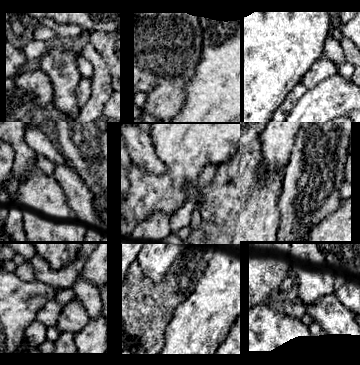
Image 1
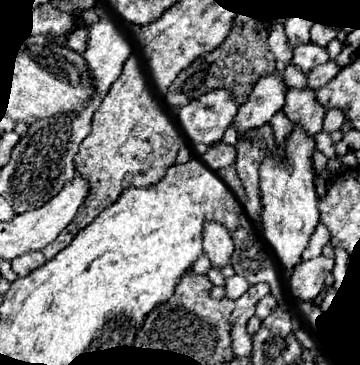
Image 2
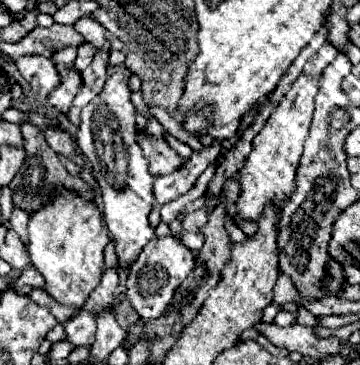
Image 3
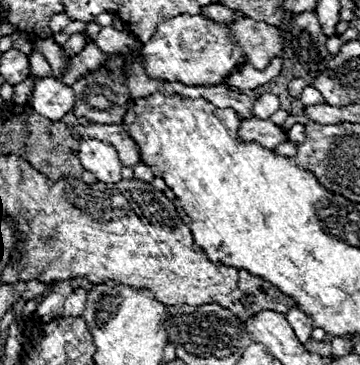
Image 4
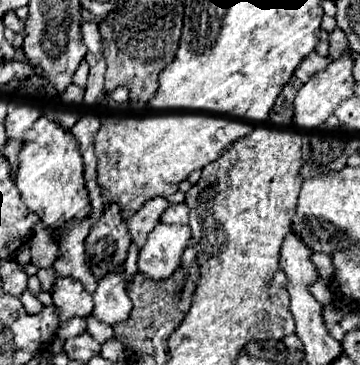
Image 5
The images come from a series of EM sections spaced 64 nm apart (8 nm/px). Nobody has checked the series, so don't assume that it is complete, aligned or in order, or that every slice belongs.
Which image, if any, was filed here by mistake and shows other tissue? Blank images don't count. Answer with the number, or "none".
none

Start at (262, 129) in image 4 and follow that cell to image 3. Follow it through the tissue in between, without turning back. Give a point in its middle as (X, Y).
(162, 158)

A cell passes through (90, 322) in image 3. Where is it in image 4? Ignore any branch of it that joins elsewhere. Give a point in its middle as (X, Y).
(13, 67)

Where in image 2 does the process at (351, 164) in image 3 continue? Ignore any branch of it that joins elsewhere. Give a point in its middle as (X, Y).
(7, 142)

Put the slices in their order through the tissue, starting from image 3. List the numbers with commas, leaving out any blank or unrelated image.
3, 1, 2, 5, 4

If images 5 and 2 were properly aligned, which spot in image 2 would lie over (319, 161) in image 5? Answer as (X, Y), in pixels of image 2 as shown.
(60, 138)

